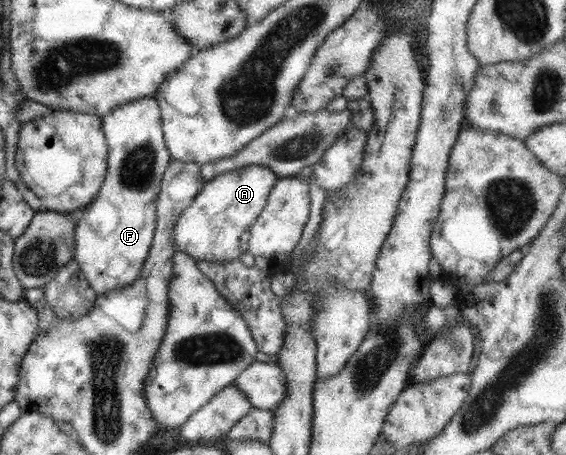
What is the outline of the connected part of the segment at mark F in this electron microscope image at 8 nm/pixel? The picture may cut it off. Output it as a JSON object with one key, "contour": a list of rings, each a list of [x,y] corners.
{"contour":[[[144,97],[127,102],[105,114],[102,129],[108,146],[107,173],[97,198],[83,209],[75,220],[75,255],[74,259],[89,285],[97,295],[103,295],[123,286],[130,286],[141,275],[145,265],[156,228],[156,209],[160,193],[160,183],[169,163],[170,151],[165,146],[162,117],[155,97]]]}

